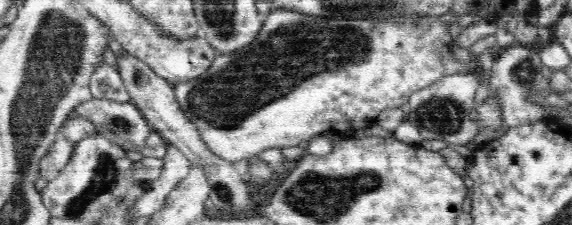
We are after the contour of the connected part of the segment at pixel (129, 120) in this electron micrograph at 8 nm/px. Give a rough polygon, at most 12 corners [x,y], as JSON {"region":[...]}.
{"region":[[90,97],[71,115],[144,147],[154,130],[131,101]]}

